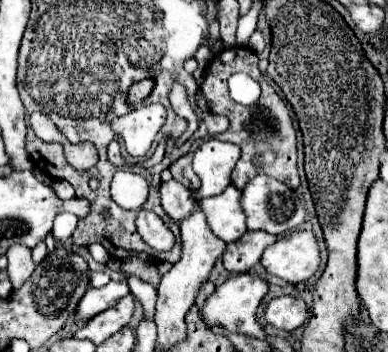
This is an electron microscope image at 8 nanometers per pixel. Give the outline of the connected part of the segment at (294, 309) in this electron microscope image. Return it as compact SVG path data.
M283 295L273 299L265 309L265 319L277 329L295 331L297 327L305 325L307 321L307 305L299 297Z

